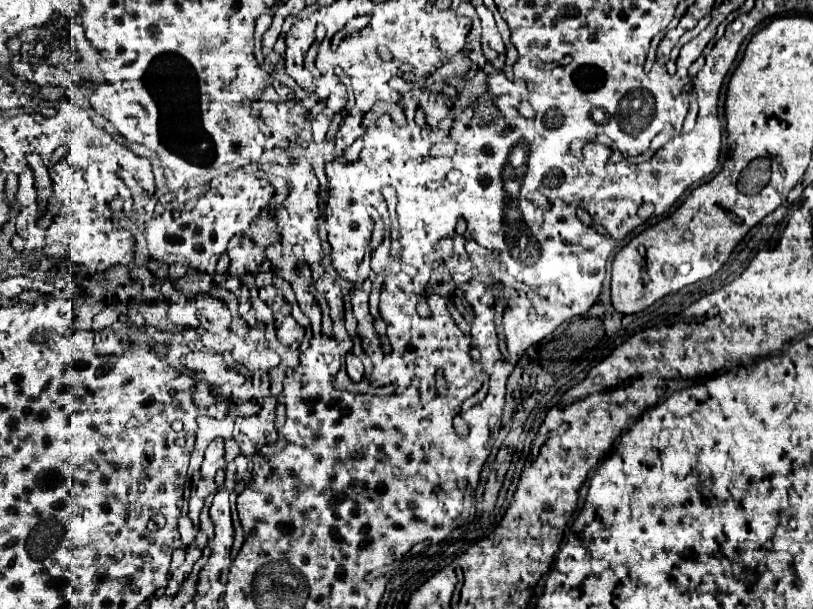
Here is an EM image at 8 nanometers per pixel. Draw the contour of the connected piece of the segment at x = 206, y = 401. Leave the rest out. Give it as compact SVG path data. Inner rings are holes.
M200 382L192 394L192 400L199 407L209 407L219 399L210 393L206 382Z

